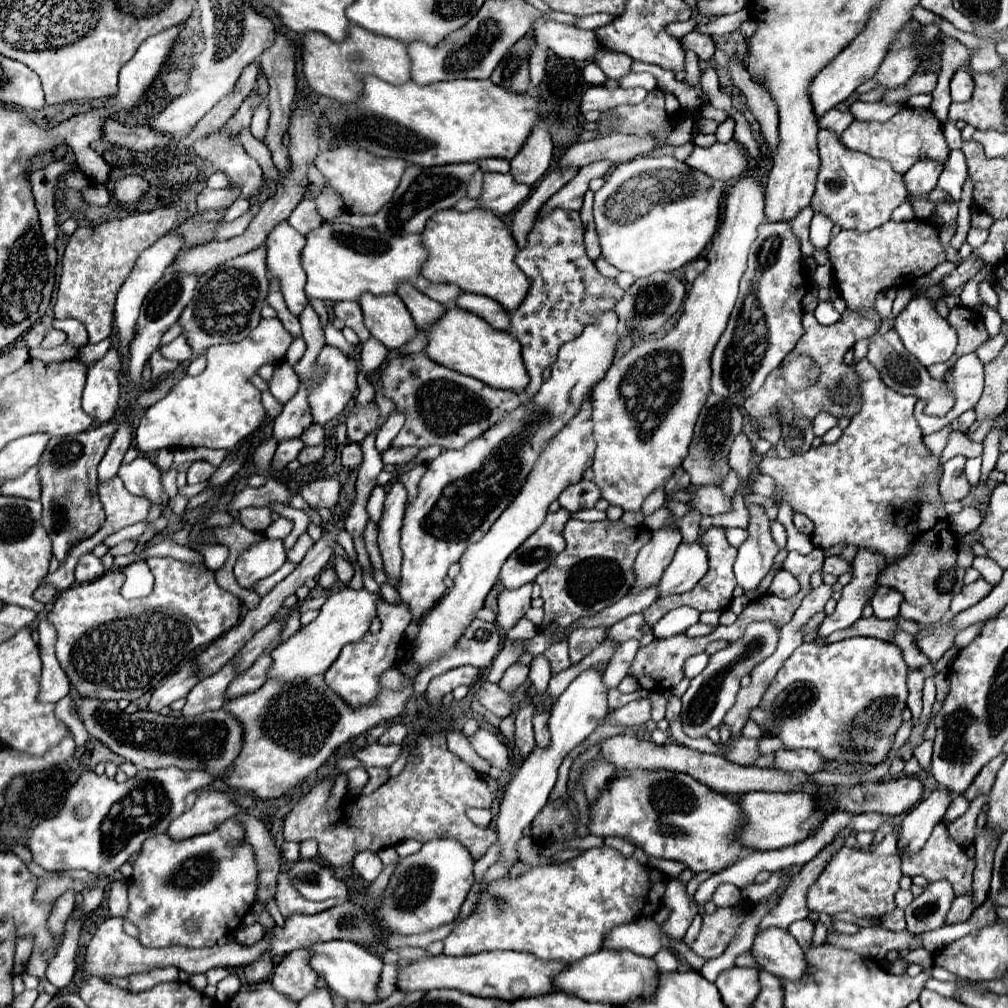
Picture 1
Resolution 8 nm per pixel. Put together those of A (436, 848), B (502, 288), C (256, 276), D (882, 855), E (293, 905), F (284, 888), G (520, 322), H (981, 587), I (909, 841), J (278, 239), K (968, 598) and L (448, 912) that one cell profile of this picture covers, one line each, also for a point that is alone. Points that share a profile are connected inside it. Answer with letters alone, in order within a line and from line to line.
A L
B
C
D
E F
G
H K
I
J

